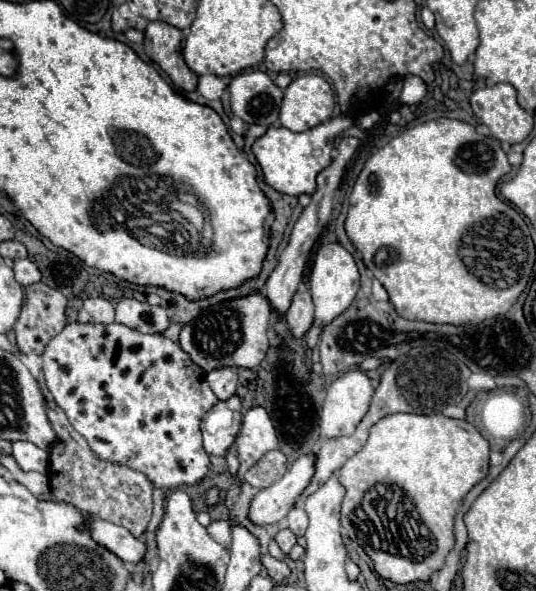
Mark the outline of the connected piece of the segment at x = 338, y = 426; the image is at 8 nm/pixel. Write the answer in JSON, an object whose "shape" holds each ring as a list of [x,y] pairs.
{"shape":[[[350,370],[334,380],[322,406],[320,436],[350,436],[364,418],[372,394],[372,380],[360,370]]]}

